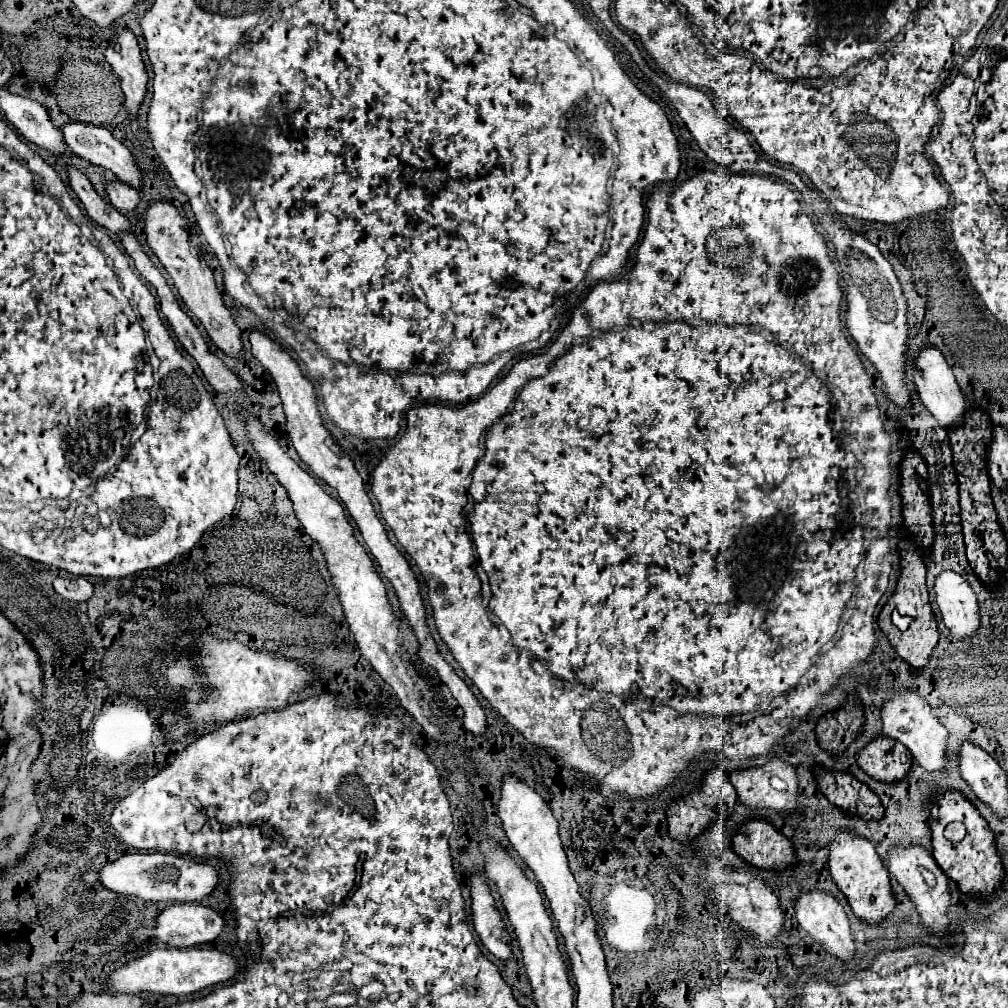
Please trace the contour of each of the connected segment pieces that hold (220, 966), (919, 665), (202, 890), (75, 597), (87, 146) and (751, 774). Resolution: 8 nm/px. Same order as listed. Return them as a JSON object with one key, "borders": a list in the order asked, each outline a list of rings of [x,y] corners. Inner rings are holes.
{"borders":[[[[154,949],[152,953],[130,961],[128,965],[108,973],[106,991],[108,993],[160,993],[160,995],[192,995],[202,989],[228,983],[236,977],[238,963],[232,955],[218,949]]],[[[902,539],[900,543],[900,555],[902,555],[902,575],[898,579],[898,587],[894,591],[894,595],[888,599],[888,603],[884,605],[880,617],[878,617],[878,627],[884,631],[884,635],[890,639],[894,651],[912,667],[912,669],[924,669],[930,661],[930,655],[938,643],[938,627],[936,627],[936,619],[934,619],[934,613],[932,613],[932,607],[930,607],[930,601],[928,601],[928,589],[926,589],[926,583],[924,583],[924,577],[926,577],[926,565],[924,565],[924,559],[920,555],[920,547],[912,547],[912,541],[910,539]],[[892,611],[898,611],[900,615],[908,615],[912,617],[912,623],[906,631],[900,631],[890,615]]],[[[134,853],[134,855],[122,855],[118,861],[108,863],[100,871],[100,881],[104,887],[136,895],[144,901],[202,901],[206,895],[210,895],[216,885],[220,883],[218,869],[208,863],[198,863],[194,859],[188,859],[180,853]]],[[[84,577],[56,579],[54,589],[56,589],[58,595],[62,595],[68,601],[88,601],[94,593],[94,585]]],[[[74,123],[74,125],[64,125],[62,131],[64,131],[64,139],[66,139],[66,145],[68,145],[70,151],[74,151],[76,155],[80,155],[82,159],[86,159],[94,165],[100,165],[100,167],[112,171],[120,183],[124,183],[124,185],[128,185],[136,191],[140,191],[144,187],[140,169],[136,167],[132,153],[118,139],[114,139],[114,135],[108,129],[94,127],[94,125],[84,125],[84,123]]],[[[772,759],[764,767],[730,773],[730,783],[738,793],[738,801],[756,809],[772,809],[776,813],[796,813],[798,809],[798,779],[790,763]],[[776,775],[788,783],[788,791],[780,793],[770,787],[770,777]]]]}

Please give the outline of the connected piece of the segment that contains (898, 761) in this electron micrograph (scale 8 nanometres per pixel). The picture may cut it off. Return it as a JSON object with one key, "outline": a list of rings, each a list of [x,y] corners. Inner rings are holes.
{"outline":[[[876,737],[866,749],[858,755],[858,765],[872,779],[880,783],[898,783],[904,781],[910,773],[914,759],[910,751],[888,737]]]}

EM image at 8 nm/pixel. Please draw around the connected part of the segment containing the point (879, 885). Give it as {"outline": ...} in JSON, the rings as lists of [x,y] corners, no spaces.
{"outline":[[[838,833],[834,843],[830,845],[830,873],[836,881],[838,889],[846,895],[852,913],[864,923],[880,923],[884,921],[896,907],[894,893],[888,879],[888,869],[882,865],[876,849],[864,837],[856,837],[854,833]]]}

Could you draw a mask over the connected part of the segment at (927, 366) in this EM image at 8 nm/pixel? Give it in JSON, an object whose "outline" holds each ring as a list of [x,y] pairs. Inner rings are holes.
{"outline":[[[924,347],[920,351],[920,355],[916,359],[916,367],[912,369],[912,377],[914,377],[914,385],[916,385],[916,391],[918,391],[920,399],[922,399],[922,403],[936,417],[940,427],[958,429],[958,427],[964,425],[964,413],[968,411],[966,397],[960,391],[950,365],[946,363],[944,355],[936,347]]]}

